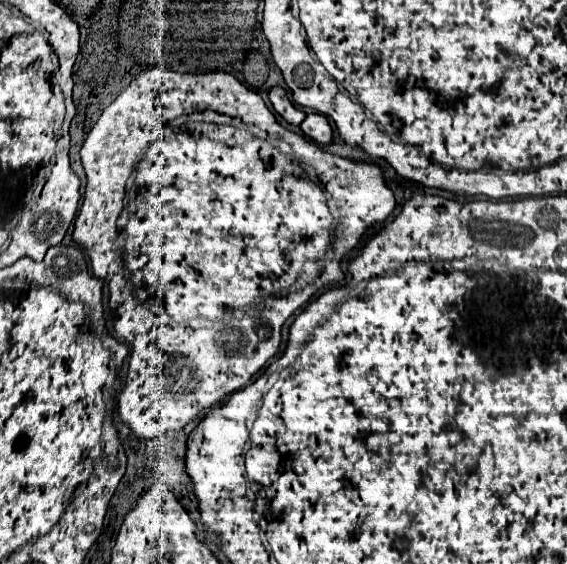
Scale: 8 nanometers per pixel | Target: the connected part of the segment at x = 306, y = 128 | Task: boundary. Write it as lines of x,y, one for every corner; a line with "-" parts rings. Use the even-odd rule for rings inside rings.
309,113
305,117
305,121
301,123
301,131
313,139
315,143
319,145
331,145
333,141
333,131
331,131
331,125
325,117
321,117
319,113

